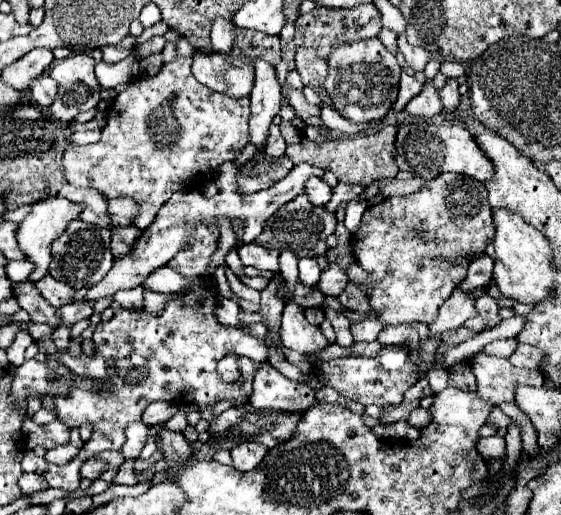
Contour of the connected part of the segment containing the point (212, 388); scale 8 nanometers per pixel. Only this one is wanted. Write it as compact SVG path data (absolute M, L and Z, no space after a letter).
M198 286L182 296L172 296L160 314L118 310L110 322L100 324L94 332L94 342L98 346L94 352L96 370L100 380L106 378L104 362L108 358L114 360L114 374L110 378L112 392L96 394L86 390L72 390L66 398L52 396L58 418L66 422L66 426L82 426L84 422L90 422L94 426L92 438L66 466L48 464L44 457L37 456L31 449L27 450L22 460L22 470L44 476L52 488L74 492L80 486L82 464L98 452L120 450L126 442L126 426L138 422L148 404L166 400L174 404L206 406L210 402L218 402L222 396L224 400L242 398L242 388L236 384L220 384L220 380L210 378L216 362L230 354L230 340L236 338L236 328L224 328L216 320L214 302L216 296L208 288Z

